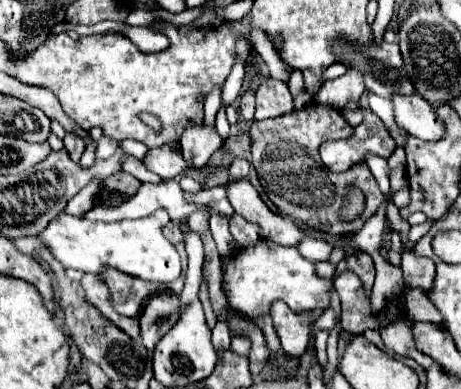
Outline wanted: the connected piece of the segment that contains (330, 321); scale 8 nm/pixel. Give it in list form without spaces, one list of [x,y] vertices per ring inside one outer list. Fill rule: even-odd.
[[[332,308],[324,310],[323,314],[315,321],[310,341],[314,345],[315,332],[319,329],[332,329],[336,323],[336,313]]]

